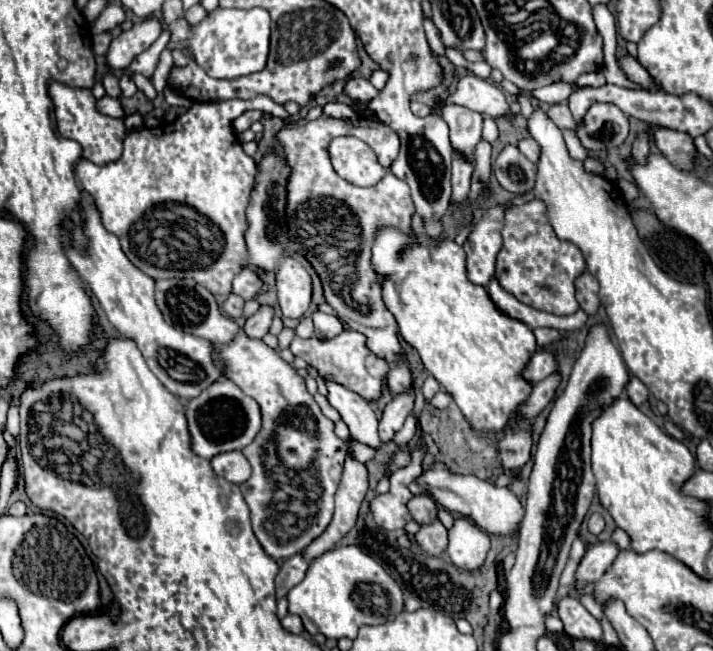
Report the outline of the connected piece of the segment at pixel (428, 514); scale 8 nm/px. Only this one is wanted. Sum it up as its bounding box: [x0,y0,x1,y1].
[408,494,438,524]

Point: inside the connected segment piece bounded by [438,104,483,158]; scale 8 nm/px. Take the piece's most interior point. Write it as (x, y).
(465, 125)

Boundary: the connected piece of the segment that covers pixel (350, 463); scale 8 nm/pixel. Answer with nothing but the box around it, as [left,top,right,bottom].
[302,450,368,562]

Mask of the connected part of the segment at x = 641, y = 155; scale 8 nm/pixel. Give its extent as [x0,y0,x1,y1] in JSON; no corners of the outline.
[632,134,650,164]

